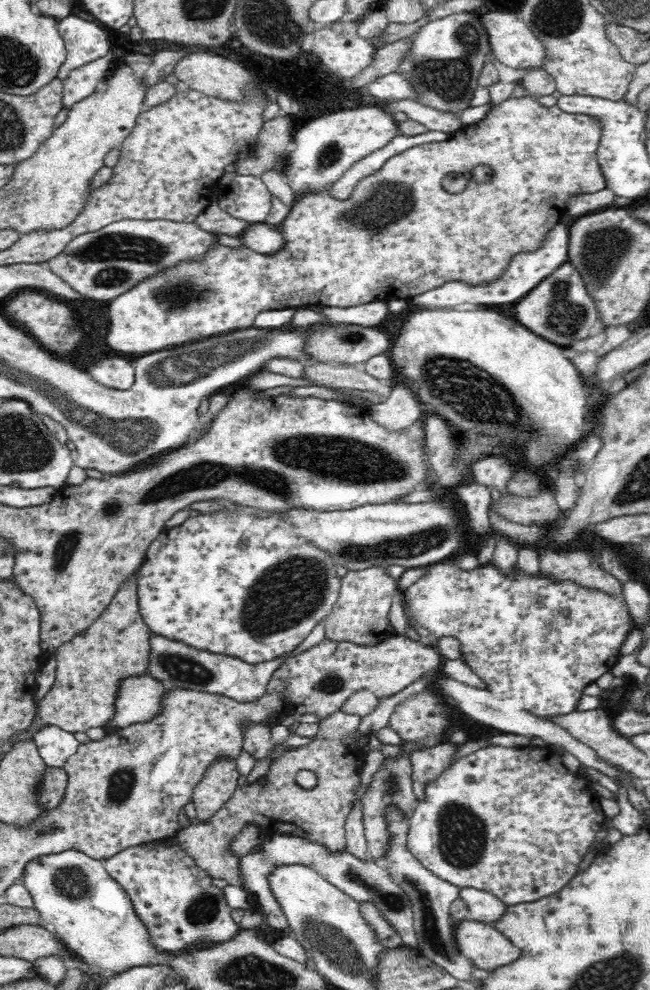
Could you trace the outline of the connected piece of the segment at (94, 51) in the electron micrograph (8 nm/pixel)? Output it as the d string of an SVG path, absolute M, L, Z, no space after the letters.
M72 14L58 21L57 27L67 52L57 76L61 81L65 81L72 71L85 64L92 64L114 49L105 30L92 21L88 22Z

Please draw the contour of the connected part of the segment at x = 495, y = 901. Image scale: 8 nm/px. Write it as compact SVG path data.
M465 888L460 891L459 897L467 904L468 916L474 921L494 924L509 907L501 898L487 890Z

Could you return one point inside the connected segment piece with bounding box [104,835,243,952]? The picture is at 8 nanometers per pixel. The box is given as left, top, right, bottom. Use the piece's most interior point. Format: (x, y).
(183, 910)

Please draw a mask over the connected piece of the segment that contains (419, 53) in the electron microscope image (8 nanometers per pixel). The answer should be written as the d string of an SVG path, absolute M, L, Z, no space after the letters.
M481 11L452 13L428 22L414 34L414 46L399 72L418 92L418 101L426 106L460 115L470 106L470 98L478 84L487 60L493 58L490 38L481 21Z

